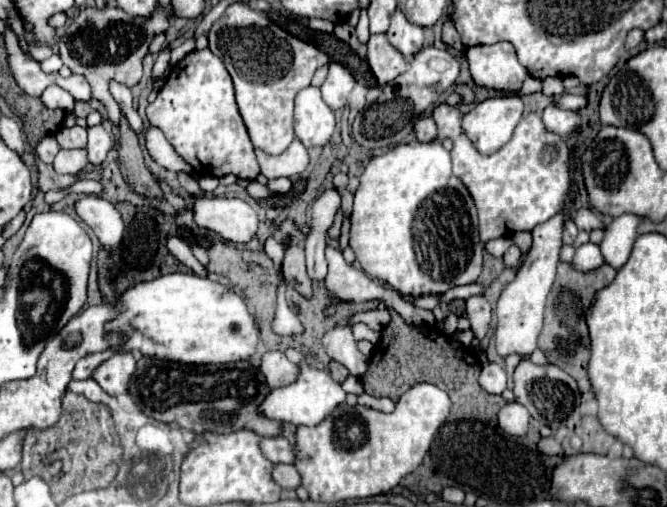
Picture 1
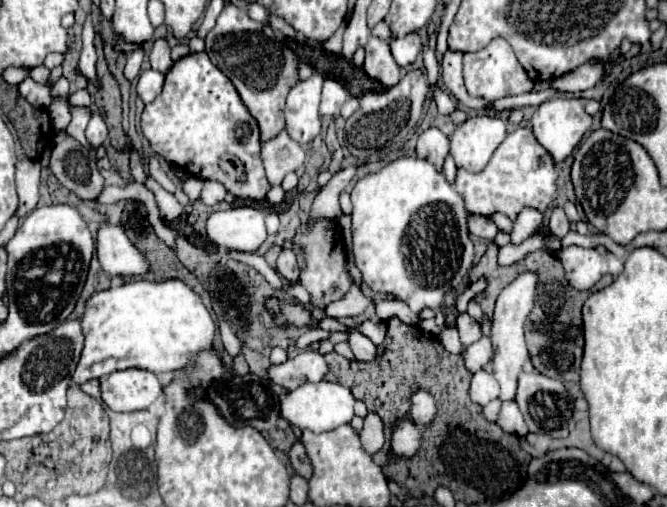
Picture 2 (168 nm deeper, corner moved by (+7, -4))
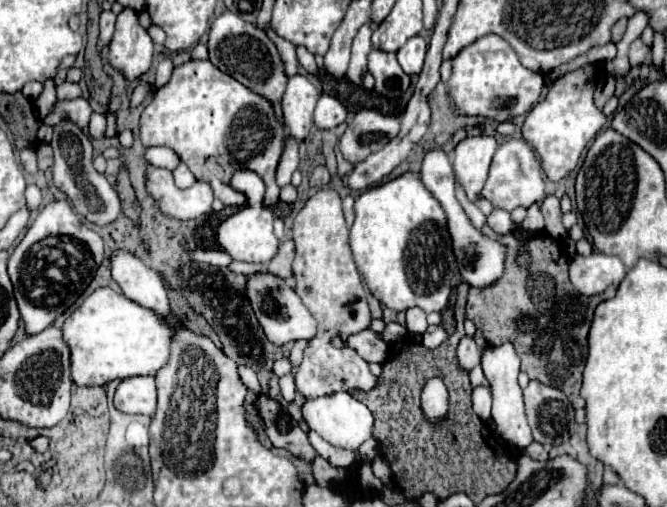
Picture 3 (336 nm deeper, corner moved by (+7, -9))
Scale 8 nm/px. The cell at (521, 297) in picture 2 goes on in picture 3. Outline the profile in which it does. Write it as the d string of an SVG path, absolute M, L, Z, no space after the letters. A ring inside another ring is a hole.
M504 343L498 347L488 347L482 355L482 371L484 377L488 379L490 391L492 391L492 421L496 423L496 433L512 447L518 447L520 451L524 451L532 441L532 433L526 421L526 413L524 413L524 401L522 401L522 389L516 381L518 373L520 373L520 357L514 351L512 343Z

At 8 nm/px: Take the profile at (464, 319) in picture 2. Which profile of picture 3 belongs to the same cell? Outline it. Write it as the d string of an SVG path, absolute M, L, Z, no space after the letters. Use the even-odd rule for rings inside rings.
M464 337L458 345L458 365L462 371L472 371L476 365L480 365L480 353L476 349L474 339Z

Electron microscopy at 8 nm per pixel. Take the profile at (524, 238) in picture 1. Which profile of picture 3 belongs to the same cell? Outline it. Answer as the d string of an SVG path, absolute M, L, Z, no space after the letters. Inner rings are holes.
M480 135L480 137L466 137L462 143L456 145L454 149L454 175L456 181L464 187L468 199L480 207L486 215L492 213L492 203L490 201L480 201L482 187L488 177L488 167L492 161L492 155L496 151L498 143L492 135Z

